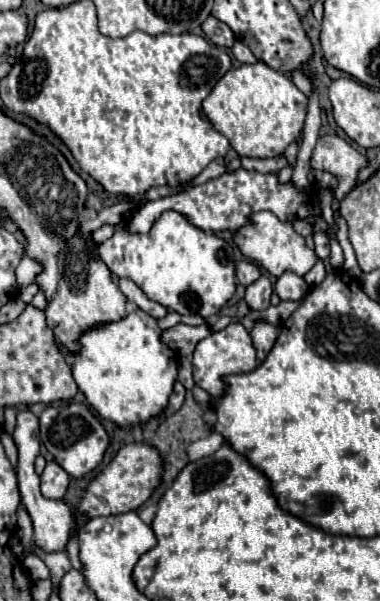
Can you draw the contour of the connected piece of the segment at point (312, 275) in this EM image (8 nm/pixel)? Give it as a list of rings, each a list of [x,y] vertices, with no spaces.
[[[318,258],[317,263],[315,264],[315,266],[313,266],[311,271],[309,271],[304,276],[304,279],[309,286],[317,286],[321,284],[321,282],[325,279],[326,274],[327,273],[324,267],[323,260]]]

